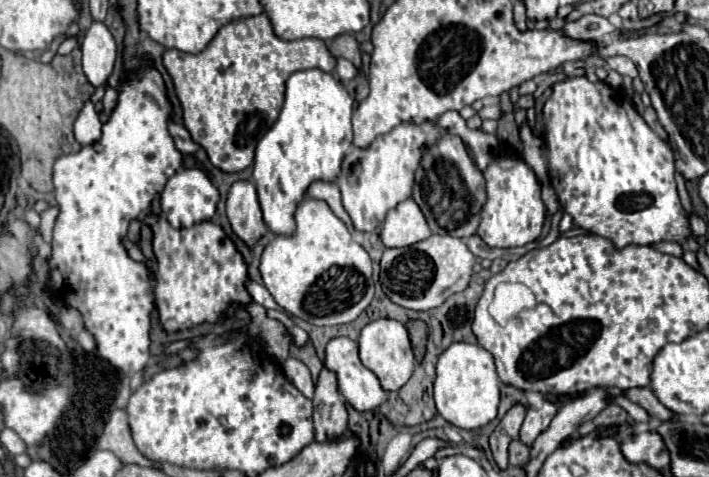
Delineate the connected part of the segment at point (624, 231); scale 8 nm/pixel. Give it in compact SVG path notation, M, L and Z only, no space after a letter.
M577 76L577 78L569 78L569 80L563 80L563 82L553 86L553 94L545 102L543 114L545 114L545 148L547 148L547 156L549 156L551 186L557 192L559 204L563 204L563 210L573 218L573 224L577 228L583 228L583 230L587 230L591 234L597 234L597 236L603 236L603 238L611 240L617 250L621 250L625 246L631 246L631 244L633 246L655 246L659 242L683 242L683 240L691 238L689 216L687 216L687 212L681 206L677 184L675 184L675 158L673 158L673 152L671 152L669 144L663 142L647 126L647 122L635 112L635 108L631 106L631 102L629 102L629 98L625 94L621 94L619 90L611 88L605 82L595 82L593 84L585 76Z

